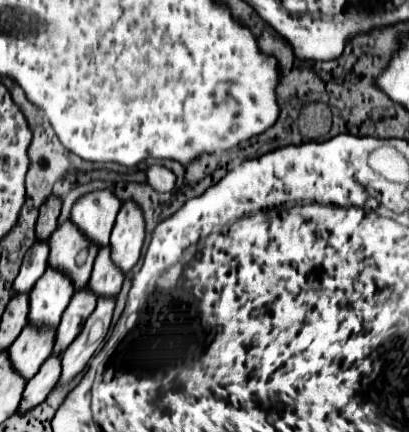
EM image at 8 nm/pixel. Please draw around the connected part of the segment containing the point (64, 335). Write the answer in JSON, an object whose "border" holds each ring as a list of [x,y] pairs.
{"border":[[[89,286],[73,294],[69,306],[61,316],[61,324],[57,326],[57,340],[53,352],[57,354],[65,352],[65,348],[77,338],[77,332],[81,332],[81,324],[91,316],[95,304],[97,304],[97,296]]]}

